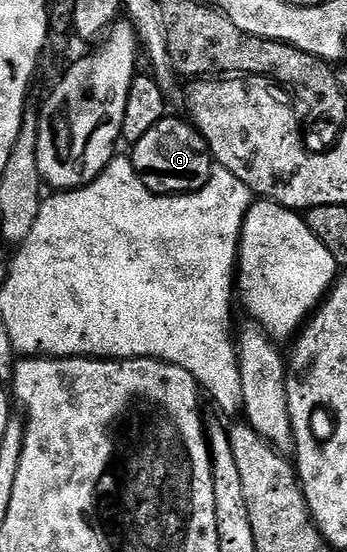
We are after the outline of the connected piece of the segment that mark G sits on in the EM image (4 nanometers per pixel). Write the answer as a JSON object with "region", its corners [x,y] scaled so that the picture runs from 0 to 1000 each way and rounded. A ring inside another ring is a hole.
{"region":[[[470,212],[450,230],[438,230],[438,237],[415,243],[415,252],[383,257],[378,270],[386,272],[372,272],[369,283],[403,332],[415,332],[415,339],[441,350],[568,350],[594,337],[605,313],[622,304],[599,259],[545,217],[516,212]]]}

